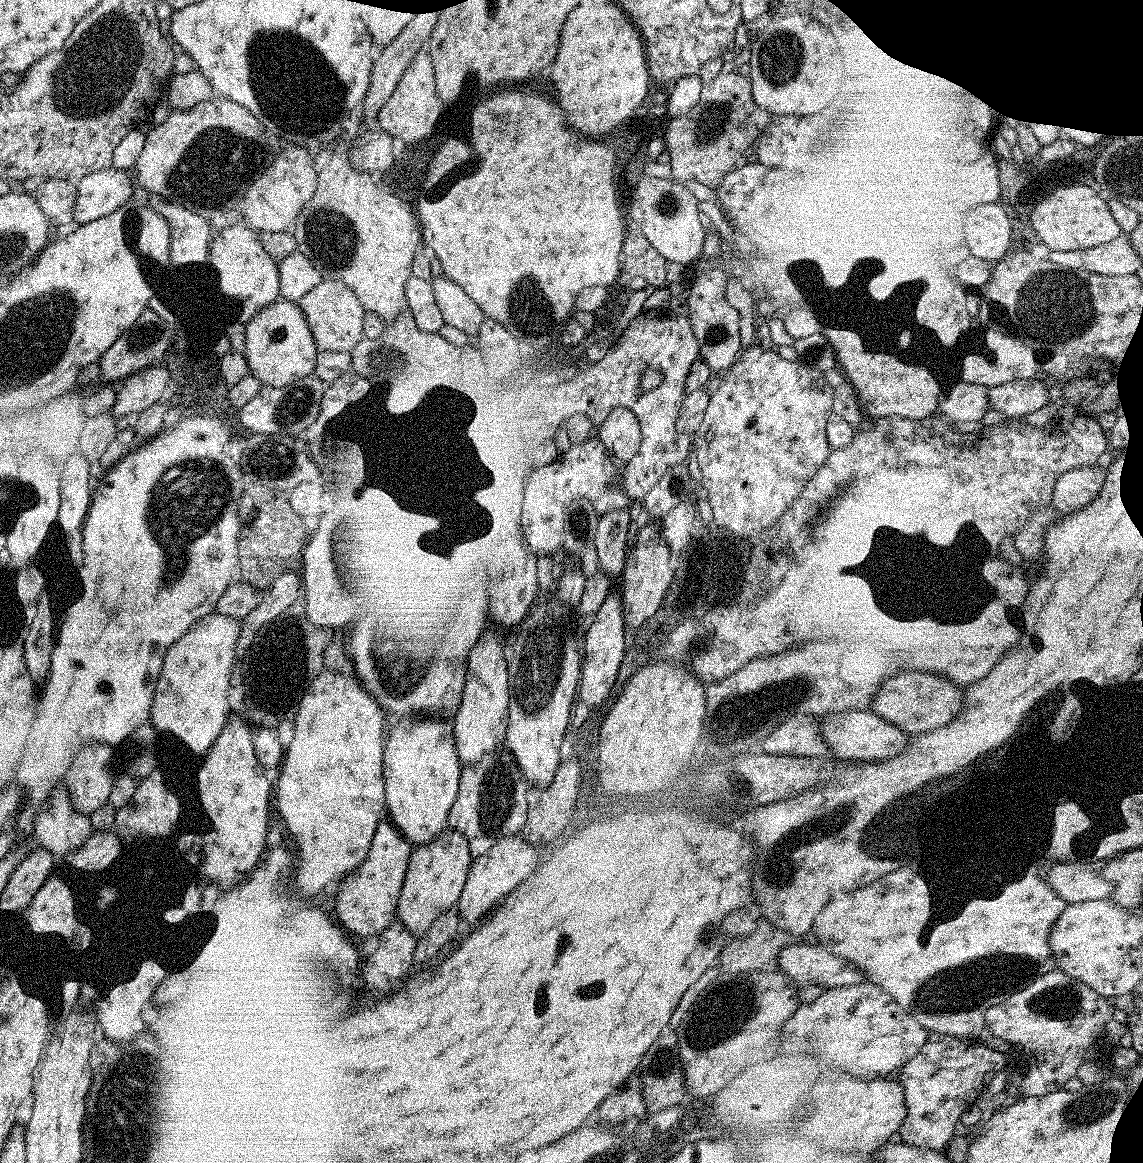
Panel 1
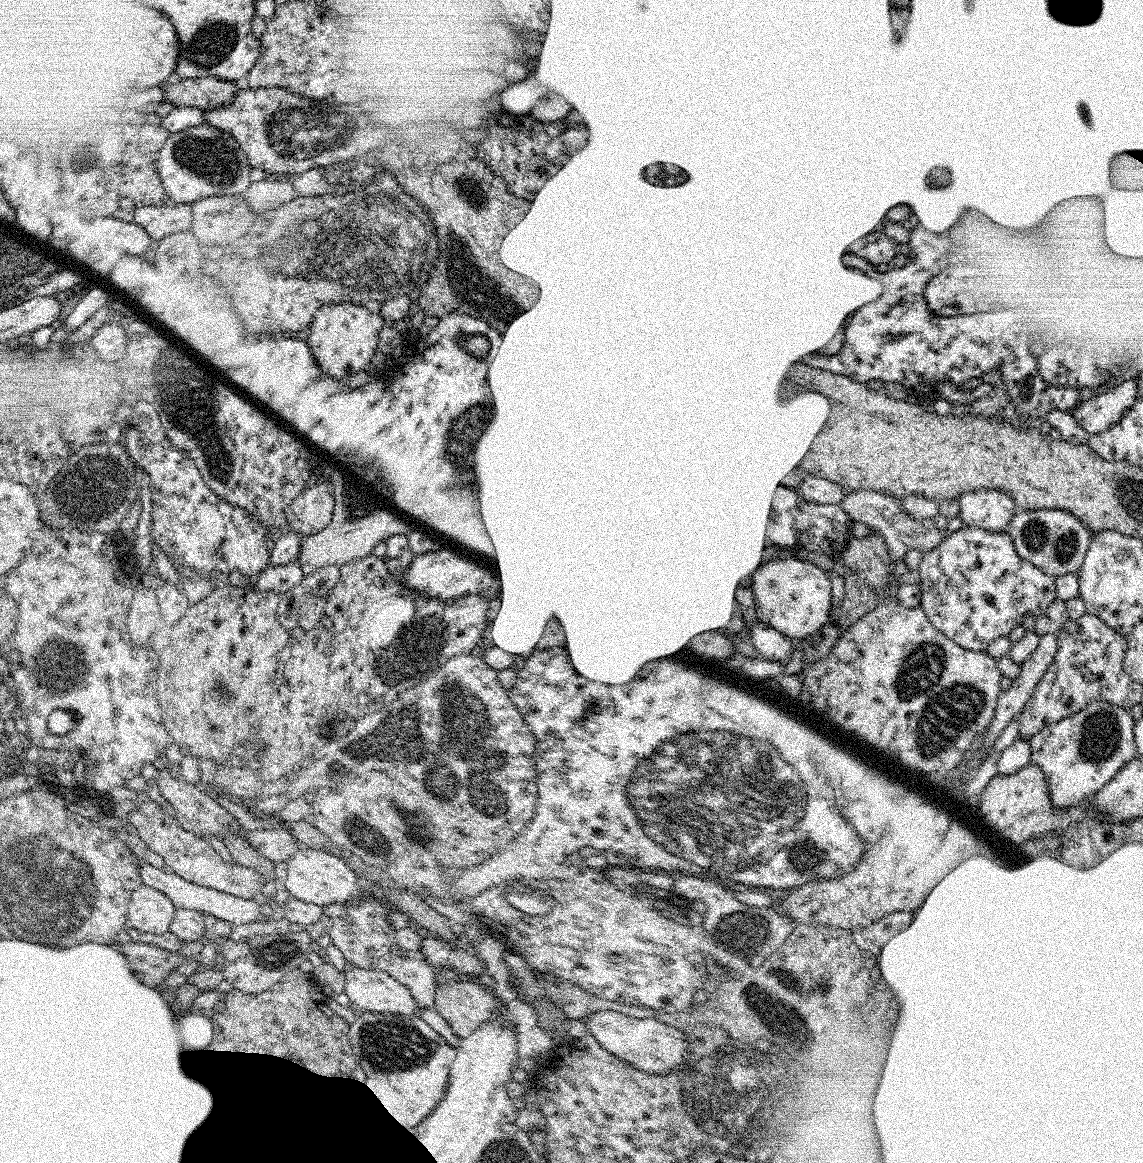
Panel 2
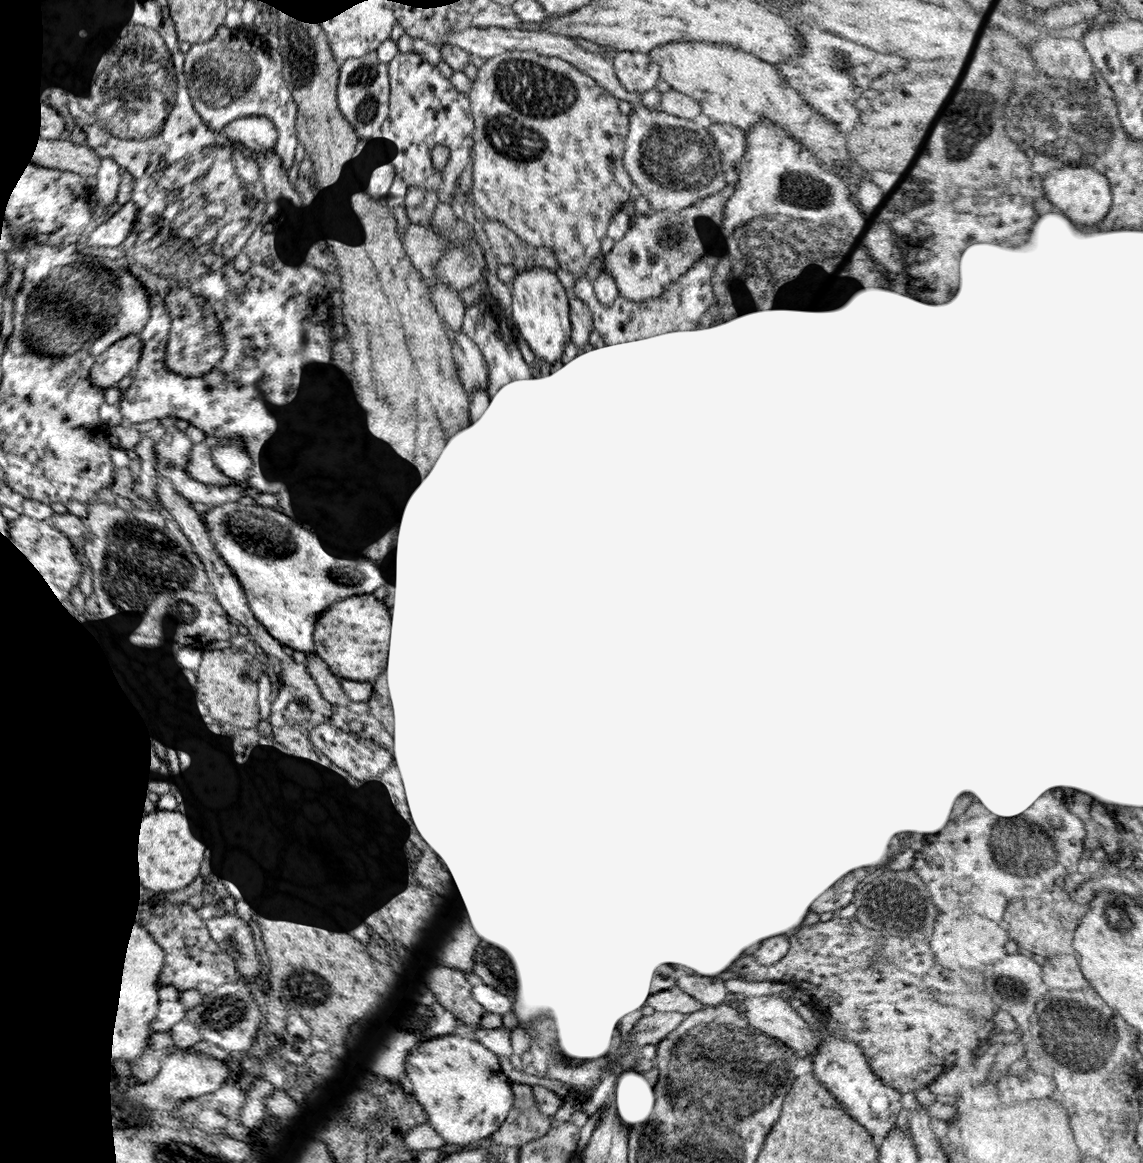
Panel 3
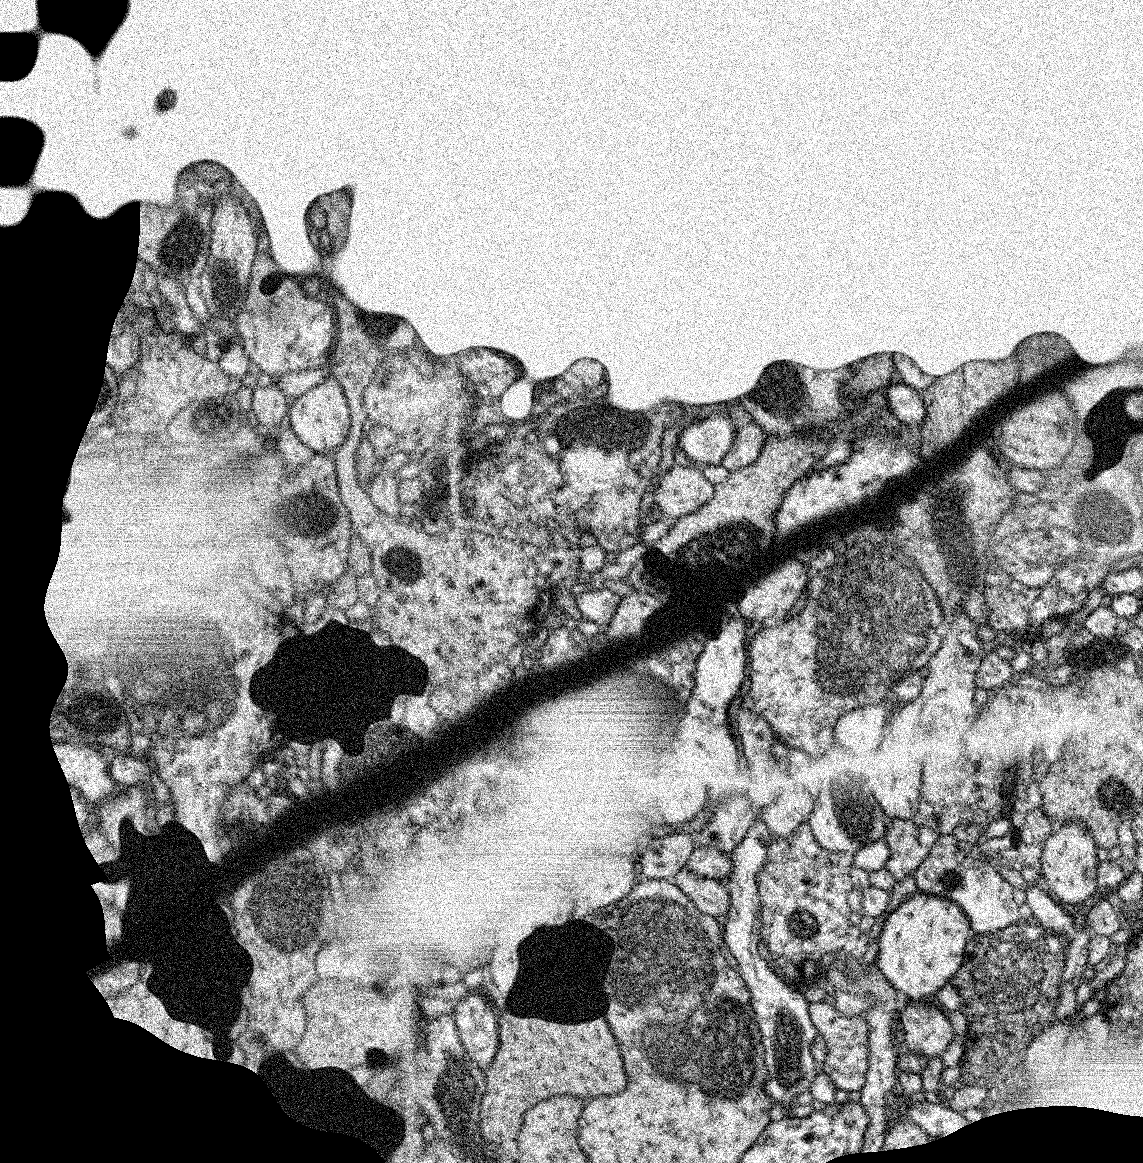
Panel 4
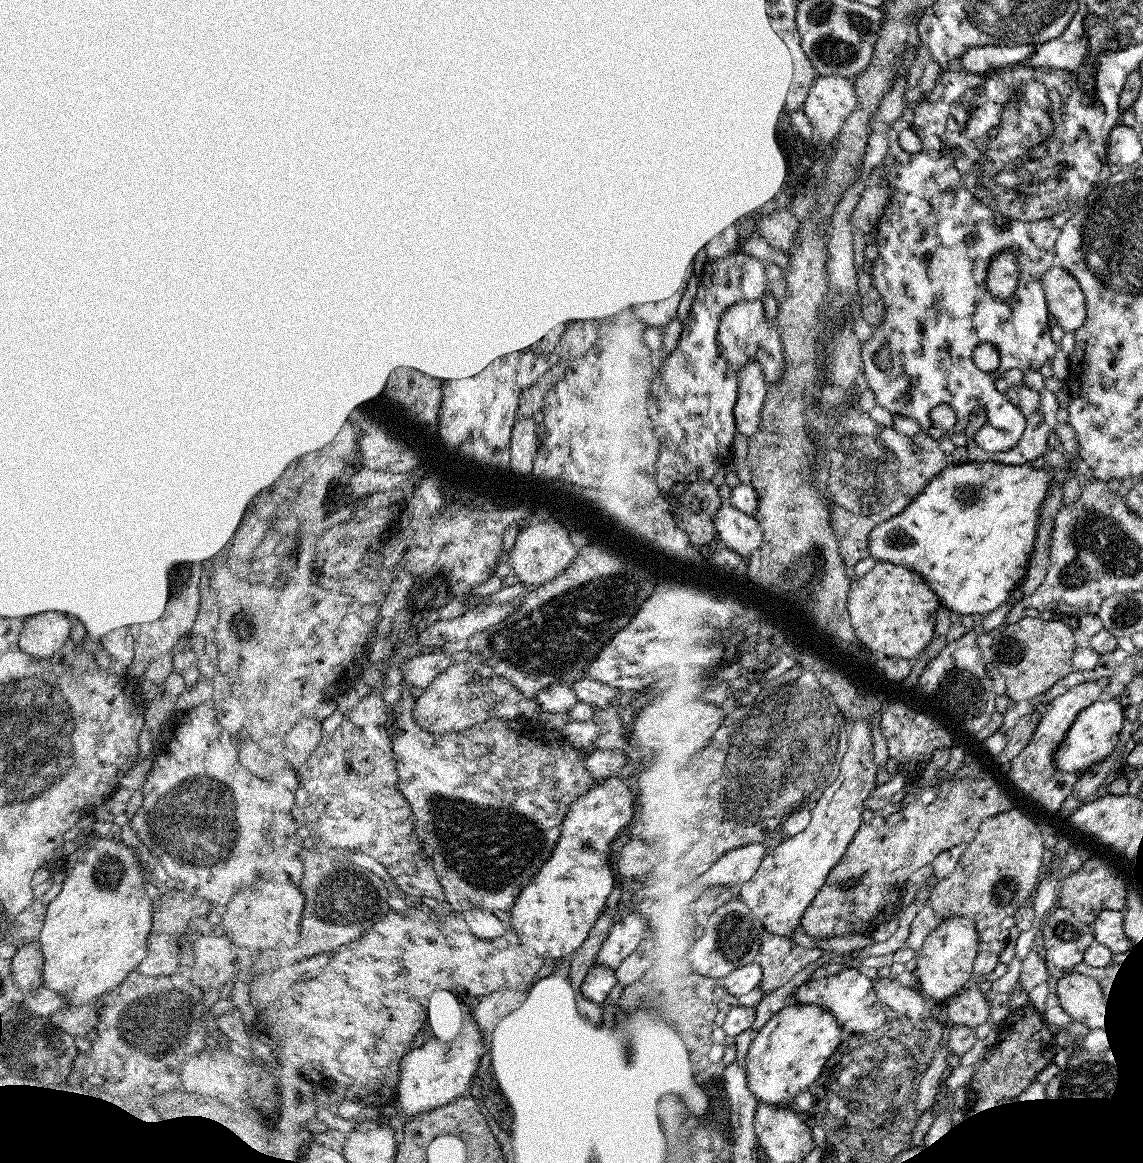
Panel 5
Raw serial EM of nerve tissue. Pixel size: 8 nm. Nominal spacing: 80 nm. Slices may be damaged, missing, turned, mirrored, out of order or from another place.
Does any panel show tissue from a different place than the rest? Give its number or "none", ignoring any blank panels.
1

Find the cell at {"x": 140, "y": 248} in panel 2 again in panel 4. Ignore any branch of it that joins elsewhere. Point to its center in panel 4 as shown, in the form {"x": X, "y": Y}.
{"x": 783, "y": 1014}

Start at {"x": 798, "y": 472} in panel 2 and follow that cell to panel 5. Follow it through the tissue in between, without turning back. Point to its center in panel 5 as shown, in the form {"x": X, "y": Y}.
{"x": 753, "y": 389}

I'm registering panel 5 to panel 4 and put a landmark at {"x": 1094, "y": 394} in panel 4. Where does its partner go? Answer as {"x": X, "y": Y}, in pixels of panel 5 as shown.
{"x": 956, "y": 577}

